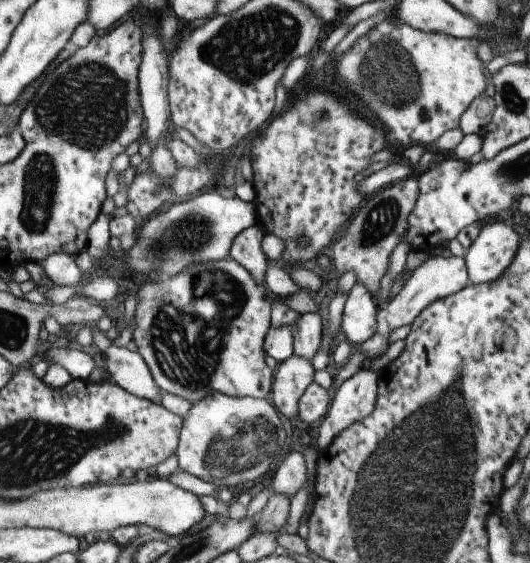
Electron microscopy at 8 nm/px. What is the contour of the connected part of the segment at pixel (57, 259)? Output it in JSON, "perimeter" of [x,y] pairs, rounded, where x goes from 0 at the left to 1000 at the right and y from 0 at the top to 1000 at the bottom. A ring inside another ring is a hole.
{"perimeter":[[[98,449],[72,464],[72,471],[100,506],[143,508],[160,496],[160,488],[143,474],[140,460],[128,449]]]}

